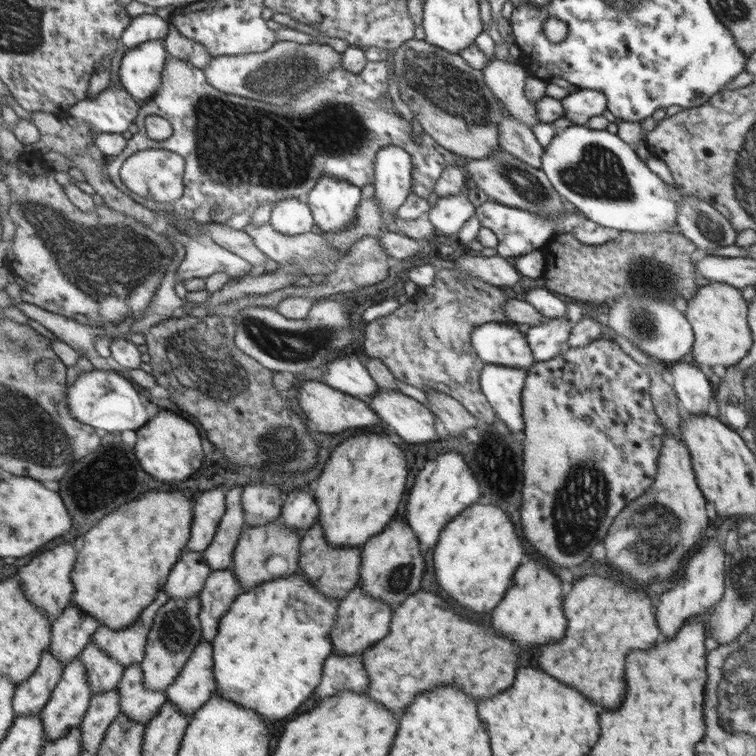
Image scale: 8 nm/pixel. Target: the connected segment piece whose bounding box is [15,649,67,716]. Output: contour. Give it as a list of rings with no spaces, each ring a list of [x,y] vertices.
[[[48,649],[36,674],[18,688],[15,698],[18,716],[42,713],[63,680],[66,668],[64,662]]]

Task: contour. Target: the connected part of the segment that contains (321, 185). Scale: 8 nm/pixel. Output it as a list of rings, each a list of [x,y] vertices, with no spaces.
[[[320,177],[305,198],[314,224],[323,233],[344,232],[356,224],[360,187],[336,177]]]

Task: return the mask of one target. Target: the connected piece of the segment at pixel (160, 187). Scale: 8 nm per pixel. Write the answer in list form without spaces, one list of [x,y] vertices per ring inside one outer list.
[[[150,148],[148,150],[140,150],[134,156],[130,156],[122,170],[122,182],[137,192],[139,195],[146,199],[152,199],[156,202],[173,203],[181,196],[184,196],[184,180],[187,171],[187,160],[177,152]]]

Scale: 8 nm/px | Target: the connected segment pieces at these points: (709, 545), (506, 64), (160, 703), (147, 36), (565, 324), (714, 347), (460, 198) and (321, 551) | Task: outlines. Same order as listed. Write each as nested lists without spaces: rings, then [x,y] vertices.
[[[710,537],[704,541],[704,546],[699,548],[691,560],[688,560],[687,571],[684,576],[678,578],[674,588],[664,592],[664,598],[660,598],[660,628],[664,628],[664,636],[672,638],[676,636],[688,619],[699,617],[699,614],[708,612],[714,604],[723,598],[727,588],[727,578],[724,578],[724,560],[726,560],[725,548],[722,548],[720,539]]]
[[[494,56],[481,71],[488,89],[502,101],[507,114],[527,124],[529,129],[541,123],[537,117],[534,102],[526,99],[527,77],[526,70],[521,64],[512,63],[510,60],[500,60]]]
[[[140,663],[126,669],[119,690],[123,696],[123,714],[147,725],[169,702],[167,691],[154,691],[147,687],[144,667]]]
[[[144,14],[134,19],[132,26],[123,36],[127,50],[135,49],[140,44],[151,40],[165,39],[171,31],[170,20],[164,20],[157,14]]]
[[[567,316],[549,319],[529,328],[527,340],[537,361],[556,358],[568,347],[574,323]]]
[[[701,282],[699,290],[687,301],[685,312],[695,334],[691,353],[700,367],[710,372],[718,364],[731,367],[746,358],[754,342],[754,337],[748,330],[746,314],[749,314],[749,308],[746,308],[746,300],[742,298],[739,288],[726,283]]]
[[[468,193],[438,197],[427,216],[444,236],[458,236],[464,223],[475,214],[476,203]]]
[[[318,520],[306,531],[302,533],[300,560],[298,573],[302,573],[307,578],[307,581],[314,583],[318,588],[329,597],[333,599],[342,600],[359,582],[360,577],[360,564],[362,562],[361,552],[362,547],[344,547],[334,548],[329,545],[325,539],[322,525]]]

